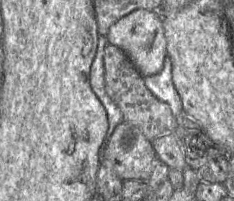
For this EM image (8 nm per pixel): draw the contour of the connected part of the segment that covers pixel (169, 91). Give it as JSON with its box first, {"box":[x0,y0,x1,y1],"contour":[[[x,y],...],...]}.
{"box":[144,56,183,116],"contour":[[[166,56],[162,70],[151,76],[144,77],[146,87],[161,101],[169,105],[174,116],[183,112],[181,98],[172,80],[172,63]]]}

